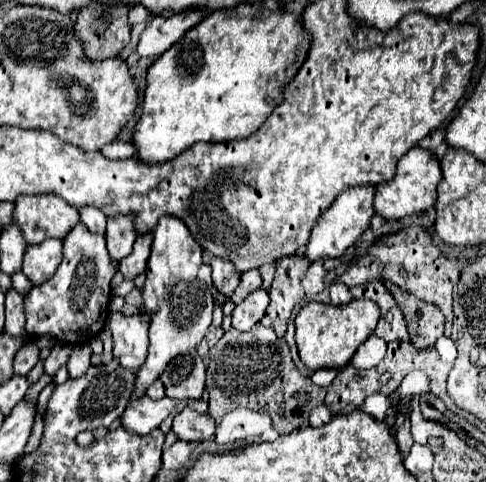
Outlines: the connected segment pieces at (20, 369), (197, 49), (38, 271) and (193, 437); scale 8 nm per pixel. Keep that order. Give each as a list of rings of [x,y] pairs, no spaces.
[[[27,343],[17,351],[13,359],[13,371],[17,375],[27,375],[37,361],[39,361],[39,349],[35,347],[35,343]]]
[[[249,3],[213,11],[147,69],[141,117],[137,119],[131,137],[137,149],[137,159],[153,165],[177,157],[197,141],[221,143],[249,137],[263,125],[273,107],[281,101],[281,89],[303,65],[307,49],[309,37],[293,13],[285,13],[281,9],[269,13],[263,7]]]
[[[45,239],[43,243],[31,245],[25,251],[23,273],[33,281],[33,285],[41,285],[55,275],[61,259],[63,243],[59,239]]]
[[[183,409],[173,419],[173,433],[183,441],[205,441],[215,435],[215,421],[207,413]]]

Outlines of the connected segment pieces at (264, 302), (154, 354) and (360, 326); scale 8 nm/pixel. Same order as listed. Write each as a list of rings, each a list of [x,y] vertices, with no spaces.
[[[255,289],[249,293],[233,311],[233,327],[237,331],[249,331],[255,323],[261,321],[269,305],[269,295],[265,289]]]
[[[161,217],[153,229],[153,247],[147,263],[147,281],[143,287],[143,313],[149,315],[149,353],[137,369],[131,401],[145,395],[145,389],[159,379],[169,361],[181,353],[197,349],[211,327],[213,281],[211,267],[201,259],[201,247],[177,217]]]
[[[353,299],[351,303],[341,307],[325,305],[317,301],[307,303],[305,307],[301,307],[295,319],[295,327],[297,327],[295,343],[303,365],[309,369],[345,367],[351,361],[357,347],[373,333],[373,329],[377,327],[377,321],[379,321],[379,309],[377,305],[373,305],[373,301]]]

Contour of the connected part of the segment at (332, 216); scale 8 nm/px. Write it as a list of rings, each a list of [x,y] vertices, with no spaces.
[[[363,185],[363,187],[351,187],[337,197],[337,201],[321,215],[321,221],[317,221],[317,225],[311,231],[305,251],[309,263],[319,259],[341,257],[345,249],[355,245],[355,241],[363,235],[363,231],[369,227],[369,221],[373,217],[373,193],[375,193],[373,187]]]

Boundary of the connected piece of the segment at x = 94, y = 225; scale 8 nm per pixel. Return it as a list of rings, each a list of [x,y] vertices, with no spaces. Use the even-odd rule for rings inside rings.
[[[83,207],[83,209],[79,211],[79,215],[81,215],[81,223],[83,223],[91,233],[101,233],[101,235],[105,235],[107,217],[105,217],[101,211],[97,211],[97,209],[93,209],[93,207]]]

